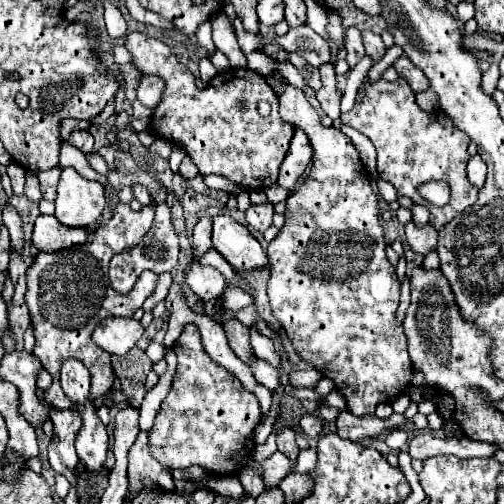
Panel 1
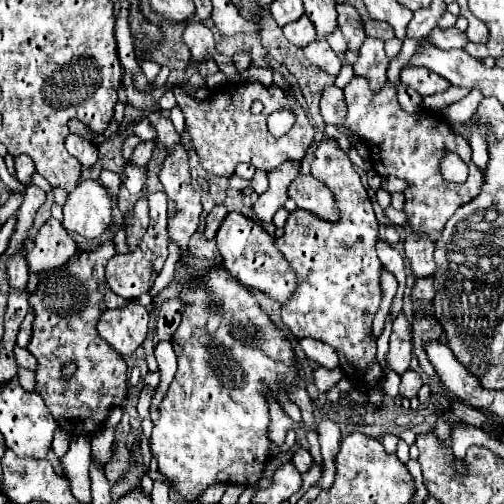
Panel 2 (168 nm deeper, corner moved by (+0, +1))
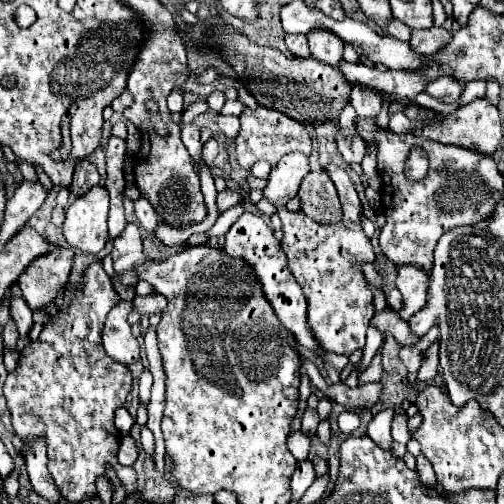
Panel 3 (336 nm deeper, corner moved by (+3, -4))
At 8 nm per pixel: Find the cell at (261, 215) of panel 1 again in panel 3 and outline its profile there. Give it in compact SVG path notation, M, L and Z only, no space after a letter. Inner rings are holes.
M300 152L286 154L270 172L268 186L264 188L264 198L274 204L276 210L284 208L290 198L296 196L302 178L310 172L308 158Z

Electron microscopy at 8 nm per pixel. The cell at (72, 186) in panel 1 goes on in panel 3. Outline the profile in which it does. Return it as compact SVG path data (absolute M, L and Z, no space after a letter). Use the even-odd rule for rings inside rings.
M94 186L68 206L62 234L72 248L78 248L86 254L96 254L108 240L106 218L108 192L102 186Z

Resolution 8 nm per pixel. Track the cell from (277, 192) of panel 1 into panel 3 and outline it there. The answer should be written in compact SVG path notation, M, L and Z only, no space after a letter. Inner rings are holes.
M310 172L298 190L300 206L306 216L318 224L338 224L342 220L342 206L334 184L326 172Z

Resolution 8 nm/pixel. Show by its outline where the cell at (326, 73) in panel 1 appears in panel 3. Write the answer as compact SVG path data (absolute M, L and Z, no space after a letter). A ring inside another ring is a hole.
M336 126L336 146L348 164L360 164L366 154L366 142L358 134L344 134L340 126Z

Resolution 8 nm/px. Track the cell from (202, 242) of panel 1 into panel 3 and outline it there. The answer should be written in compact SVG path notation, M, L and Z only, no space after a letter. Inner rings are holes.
M228 188L228 190L224 190L224 192L218 192L218 196L216 196L216 206L218 206L218 212L220 212L220 214L226 212L228 208L240 204L240 202L242 202L240 192L238 192L238 190L232 190L232 188Z

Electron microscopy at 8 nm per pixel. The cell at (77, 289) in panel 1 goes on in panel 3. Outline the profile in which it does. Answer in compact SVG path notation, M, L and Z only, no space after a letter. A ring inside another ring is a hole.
M92 262L78 284L78 288L72 292L72 304L68 308L62 308L52 316L40 334L36 342L30 342L18 358L18 368L8 374L4 384L4 396L8 400L8 410L12 416L14 432L22 440L32 440L34 436L44 434L48 442L48 470L62 492L62 496L70 502L82 502L82 498L96 494L96 478L104 474L104 466L112 464L118 472L118 478L126 486L128 494L138 492L136 474L132 468L124 468L118 464L116 452L120 446L120 432L114 428L114 410L124 406L126 396L132 390L132 376L126 364L120 364L112 360L104 348L102 348L102 324L108 316L108 312L120 302L118 292L112 286L110 276L104 272L102 262Z

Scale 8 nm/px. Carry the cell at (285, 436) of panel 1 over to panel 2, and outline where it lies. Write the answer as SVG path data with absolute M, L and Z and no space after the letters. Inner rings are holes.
M301 447L299 453L293 455L293 463L295 463L295 467L297 467L301 473L307 473L307 471L311 469L311 465L313 465L313 459L311 459L309 451L307 451L305 447Z

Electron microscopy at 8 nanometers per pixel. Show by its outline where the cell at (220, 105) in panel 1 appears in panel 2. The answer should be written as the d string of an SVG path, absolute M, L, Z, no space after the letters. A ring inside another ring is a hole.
M261 83L225 85L225 87L219 87L205 101L195 101L181 87L177 87L175 97L177 97L177 105L185 113L185 123L189 127L193 145L201 157L201 165L213 175L229 177L233 175L239 163L249 163L255 169L271 171L271 169L277 169L283 161L301 161L315 137L315 129L309 123L303 107L297 103L295 97L289 97L277 85L271 85L271 87L263 87ZM255 99L259 99L265 105L265 109L259 115L251 113L251 105ZM281 109L293 111L295 123L287 135L283 135L281 139L275 139L267 131L267 117L273 111L281 111Z

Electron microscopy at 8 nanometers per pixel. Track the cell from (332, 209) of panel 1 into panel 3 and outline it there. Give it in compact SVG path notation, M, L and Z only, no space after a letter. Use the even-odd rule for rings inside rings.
M336 164L324 166L326 174L338 188L344 218L342 224L322 226L310 220L304 212L278 210L282 220L282 250L288 258L288 268L302 286L308 302L308 326L324 350L336 354L354 354L364 348L366 330L374 318L374 296L366 284L362 264L376 260L370 238L362 230L362 204L358 192L348 178L348 172Z

